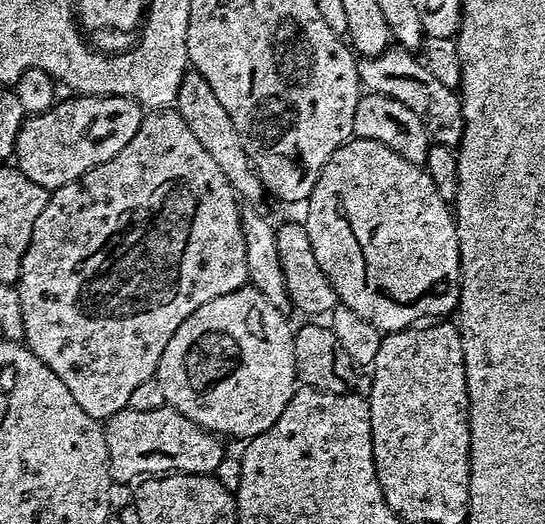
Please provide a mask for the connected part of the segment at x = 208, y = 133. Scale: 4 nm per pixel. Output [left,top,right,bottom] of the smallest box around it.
[175,72,265,200]

